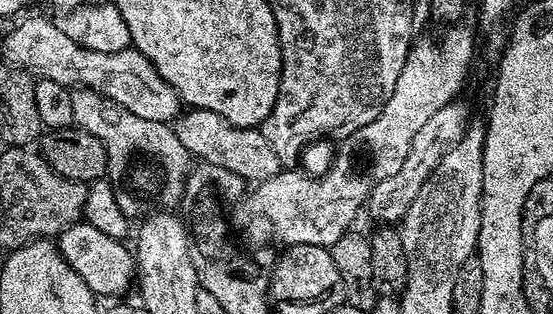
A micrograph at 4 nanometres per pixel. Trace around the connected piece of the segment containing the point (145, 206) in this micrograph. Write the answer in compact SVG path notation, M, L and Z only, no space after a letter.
M72 89L74 99L74 122L79 128L90 131L106 147L108 171L106 177L119 193L124 214L147 214L149 211L171 210L184 199L184 188L190 172L190 154L179 142L179 136L171 124L151 121L126 111L109 97L93 89Z

